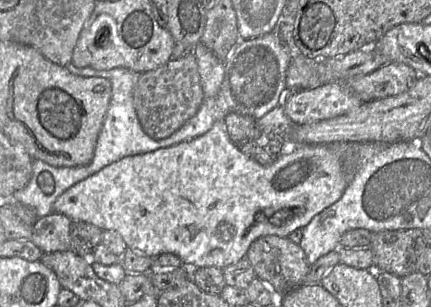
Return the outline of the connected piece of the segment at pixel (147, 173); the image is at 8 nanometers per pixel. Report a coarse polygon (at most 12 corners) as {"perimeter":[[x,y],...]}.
{"perimeter":[[224,120],[71,186],[54,212],[224,268],[338,201],[351,165],[263,166]]}

